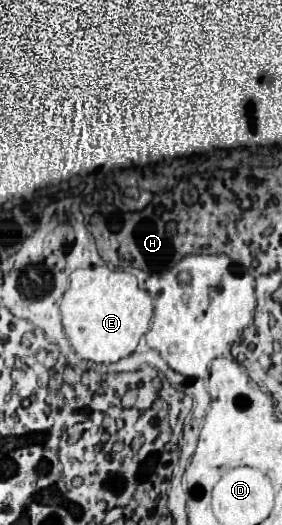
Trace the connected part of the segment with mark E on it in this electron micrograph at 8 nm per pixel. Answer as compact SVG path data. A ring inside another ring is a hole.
M94 265L70 275L70 289L62 297L60 313L66 337L78 357L92 363L116 363L128 357L148 331L152 297L138 287L132 273L116 271L108 265Z

